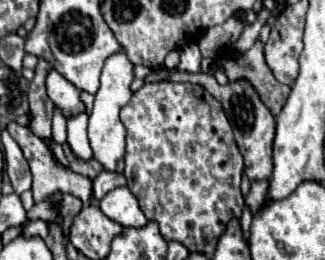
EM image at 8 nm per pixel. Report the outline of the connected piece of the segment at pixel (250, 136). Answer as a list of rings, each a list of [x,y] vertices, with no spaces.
[[[173,73],[167,79],[169,81],[189,81],[189,83],[193,81],[193,83],[199,83],[201,87],[205,87],[225,107],[227,119],[231,121],[231,127],[235,133],[235,141],[241,149],[241,155],[245,157],[245,175],[251,181],[267,181],[271,177],[271,169],[273,169],[271,145],[273,145],[273,137],[275,137],[275,117],[261,103],[259,95],[255,93],[255,89],[247,81],[235,81],[235,83],[221,87],[211,73],[197,73],[197,75]]]

